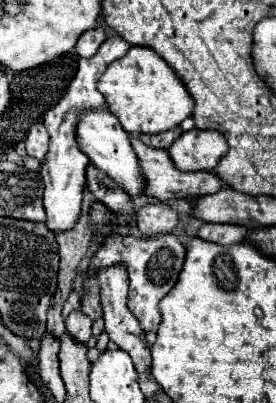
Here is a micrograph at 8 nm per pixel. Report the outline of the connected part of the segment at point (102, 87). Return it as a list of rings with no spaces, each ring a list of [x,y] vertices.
[[[131,46],[127,56],[119,58],[99,78],[99,92],[105,96],[109,110],[117,116],[127,132],[165,132],[179,126],[195,108],[195,100],[185,88],[183,80],[175,74],[155,50],[145,46]]]

